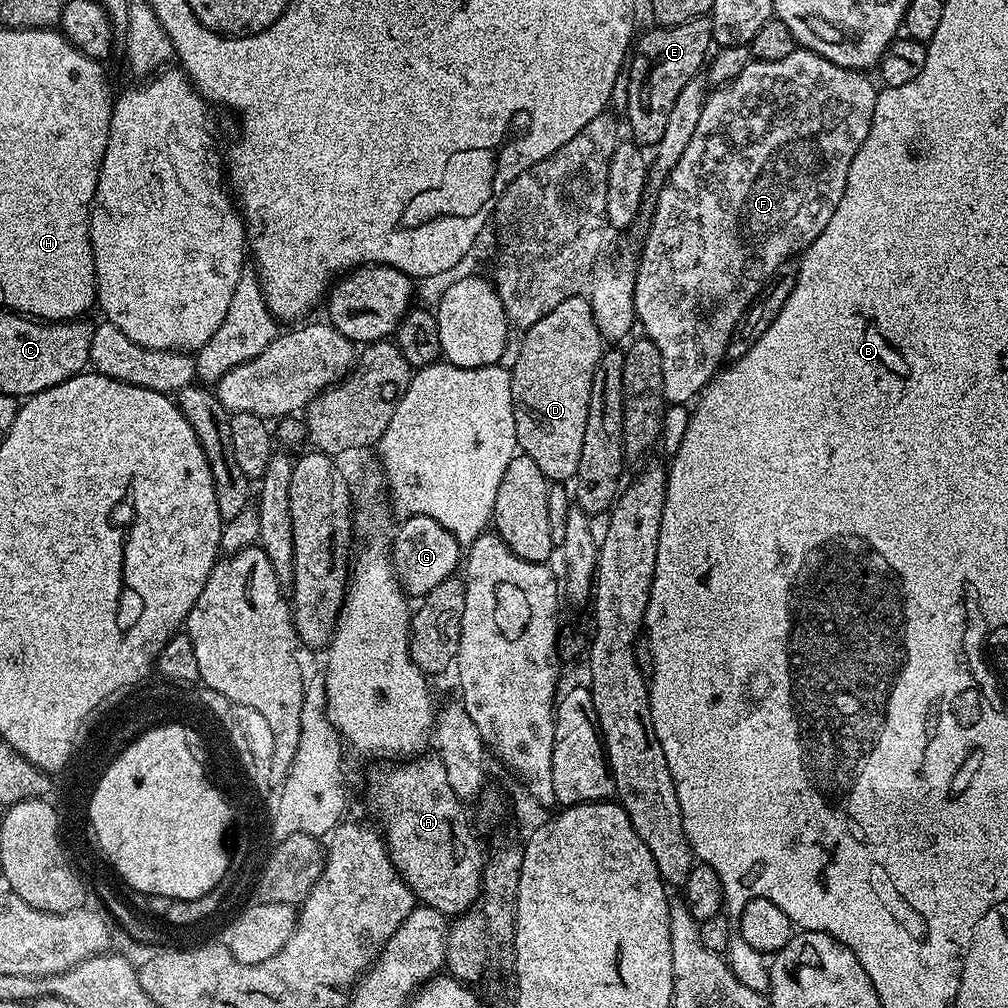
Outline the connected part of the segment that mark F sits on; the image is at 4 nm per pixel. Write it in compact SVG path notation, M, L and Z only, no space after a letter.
M797 47L796 51L786 54L786 58L778 58L778 62L753 59L737 77L728 83L721 83L715 89L717 92L713 96L711 93L705 99L702 118L698 118L698 127L694 130L694 138L690 138L690 146L682 150L682 158L678 158L667 182L655 197L656 213L652 216L644 249L638 252L634 282L636 318L639 327L644 327L643 335L653 340L658 346L658 354L662 354L662 386L665 401L669 405L684 404L687 400L692 402L699 397L721 367L734 330L742 323L744 313L752 307L768 279L776 273L778 266L811 246L814 238L818 238L818 234L826 230L826 222L830 222L834 210L838 210L838 202L842 202L842 194L846 190L846 174L850 170L850 162L854 162L858 146L866 142L866 134L870 134L870 122L874 118L878 88L864 76L867 75L863 71L834 66L834 62L808 51L807 48Z

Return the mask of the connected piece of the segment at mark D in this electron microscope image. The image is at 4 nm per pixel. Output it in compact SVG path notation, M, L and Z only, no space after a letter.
M577 294L558 302L546 318L538 318L534 326L523 333L520 353L510 370L512 373L512 394L514 426L519 451L534 458L538 470L550 482L568 482L578 470L582 458L582 438L586 438L586 418L590 410L590 386L594 382L594 370L600 355L606 351L606 341L594 322L592 301L587 295Z

